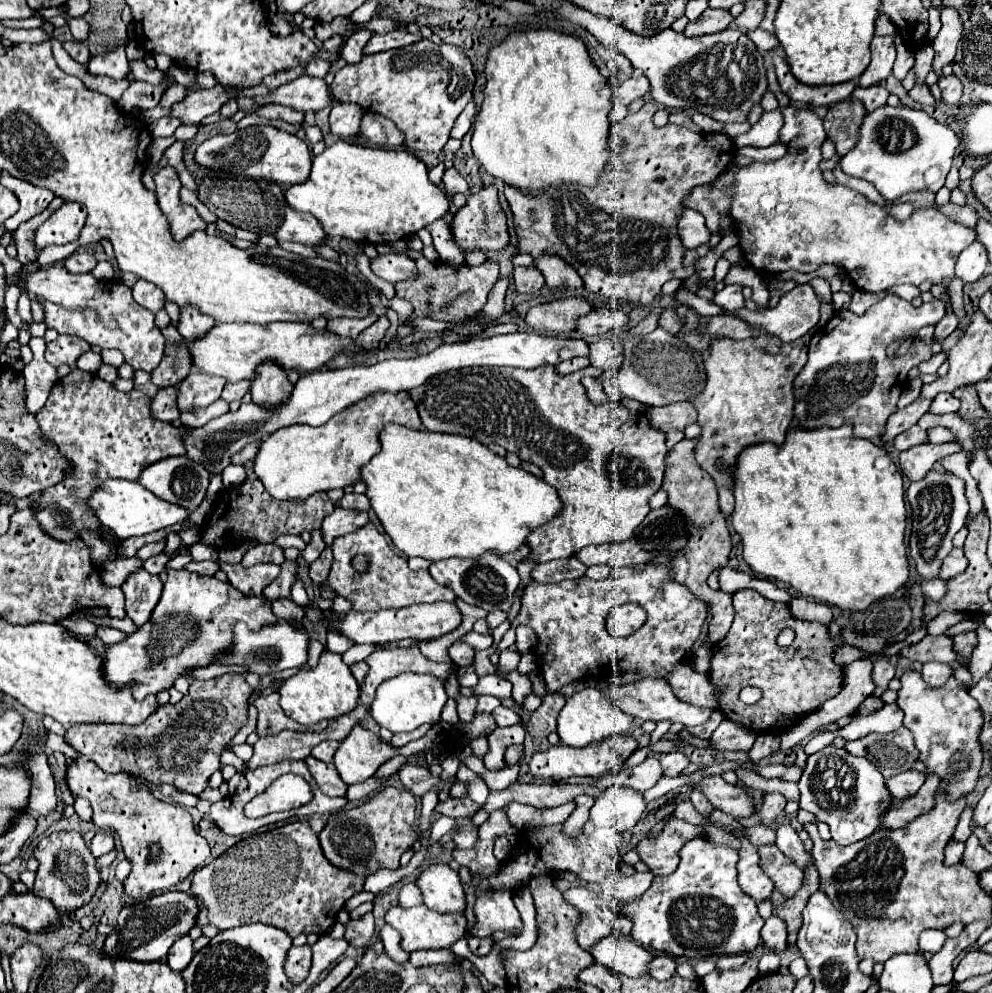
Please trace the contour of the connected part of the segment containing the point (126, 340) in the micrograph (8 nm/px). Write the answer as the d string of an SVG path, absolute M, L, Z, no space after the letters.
M55 264L55 266L49 266L49 268L41 268L33 274L27 274L27 292L29 292L31 300L35 296L43 304L43 308L47 312L45 314L45 324L49 328L59 330L59 334L81 336L91 346L99 344L101 348L117 348L117 350L123 352L125 362L131 364L135 370L151 372L159 364L159 360L163 356L165 338L153 322L155 316L133 300L131 288L127 288L125 284L121 284L121 282L99 282L93 274L71 274L71 272L65 270L63 264Z

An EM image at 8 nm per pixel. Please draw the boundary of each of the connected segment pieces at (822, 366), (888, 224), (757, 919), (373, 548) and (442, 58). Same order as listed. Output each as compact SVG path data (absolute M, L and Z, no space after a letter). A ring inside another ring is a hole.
M887 294L861 316L851 310L835 312L811 338L809 360L795 378L793 426L815 430L851 422L855 438L875 442L875 434L881 434L889 414L897 412L897 398L901 396L903 384L909 380L909 370L931 358L925 346L915 346L913 352L905 352L899 358L889 358L887 348L895 340L913 340L923 326L935 326L943 316L945 304L941 300L931 300L915 308L897 294Z
M785 106L785 126L781 128L781 142L789 146L789 154L775 162L753 162L751 166L739 168L735 180L737 186L731 190L735 196L731 206L731 218L737 220L739 246L751 268L761 274L777 274L787 270L815 272L823 264L843 266L855 286L865 292L881 292L895 284L913 284L929 280L943 286L949 298L947 284L955 278L955 262L959 254L975 242L975 230L963 224L949 222L937 208L915 210L909 220L893 220L881 206L869 202L861 192L841 184L825 182L817 163L822 161L821 146L827 140L823 120L811 110L799 110Z
M697 836L683 844L679 856L681 862L677 870L669 876L655 876L653 884L643 896L629 902L613 904L613 910L617 914L623 914L629 920L633 920L635 924L635 928L631 930L633 940L643 948L665 952L675 958L689 958L689 960L723 956L723 954L743 954L755 950L761 940L759 932L763 926L763 918L757 912L757 902L751 896L743 894L743 890L737 884L739 852L735 848L715 844L713 840Z
M375 524L371 526L363 526L361 530L353 532L353 534L345 534L333 540L333 566L331 572L327 576L327 580L323 582L323 588L333 590L335 594L347 598L353 604L353 610L357 612L377 612L383 608L403 608L409 604L417 604L417 602L437 602L437 600L447 600L453 602L455 594L453 590L433 582L433 578L429 578L427 570L419 570L413 572L407 566L407 558L397 554L385 540L385 536L375 528ZM357 554L367 556L367 568L365 572L357 572L351 564L353 558Z
M419 40L405 48L363 56L361 62L347 64L335 74L331 92L335 102L353 102L365 112L371 110L393 120L405 136L403 144L407 150L439 152L449 140L457 116L473 100L473 86L473 64L461 48L445 42Z

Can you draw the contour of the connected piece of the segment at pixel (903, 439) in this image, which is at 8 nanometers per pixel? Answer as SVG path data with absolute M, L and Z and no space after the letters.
M915 424L913 428L909 428L909 430L901 432L899 436L895 436L893 448L897 452L903 452L903 450L907 450L907 448L911 448L915 444L923 444L923 442L927 442L927 434L925 434L925 430L919 428L919 424Z

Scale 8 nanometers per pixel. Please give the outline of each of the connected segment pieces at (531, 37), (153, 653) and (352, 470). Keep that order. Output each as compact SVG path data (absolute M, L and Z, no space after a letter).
M555 30L519 32L489 52L485 74L485 100L473 124L471 144L475 158L483 164L487 174L533 198L551 186L569 182L589 188L597 186L613 156L613 140L609 136L611 88L589 60L585 44L579 38Z
M185 568L169 570L151 622L105 650L105 674L117 686L125 686L131 680L141 682L133 690L135 698L157 694L163 688L171 688L173 680L183 676L187 668L207 666L215 654L225 652L231 646L231 628L237 620L253 630L265 622L273 622L271 602L263 596L243 596L229 582L219 582L215 576L193 574Z
M377 392L365 396L361 402L355 402L353 406L345 408L343 412L335 414L327 424L323 426L309 426L309 424L293 424L287 428L281 428L273 432L267 440L263 440L259 454L255 456L255 474L267 488L267 492L277 500L291 500L291 498L307 498L319 490L331 490L331 488L345 488L353 486L361 480L361 468L381 450L379 434L383 426L387 424L401 424L413 430L421 430L421 418L417 412L415 402L407 392L391 394L391 392Z

